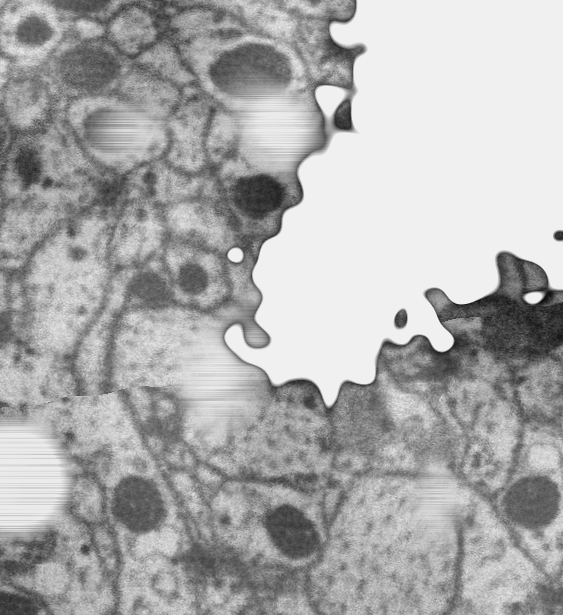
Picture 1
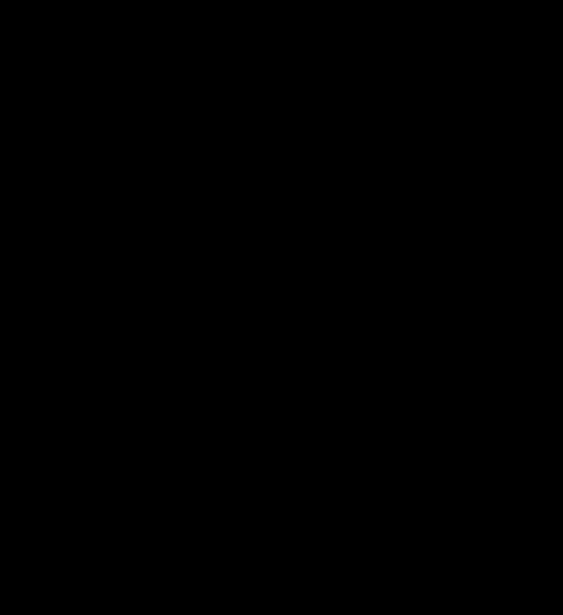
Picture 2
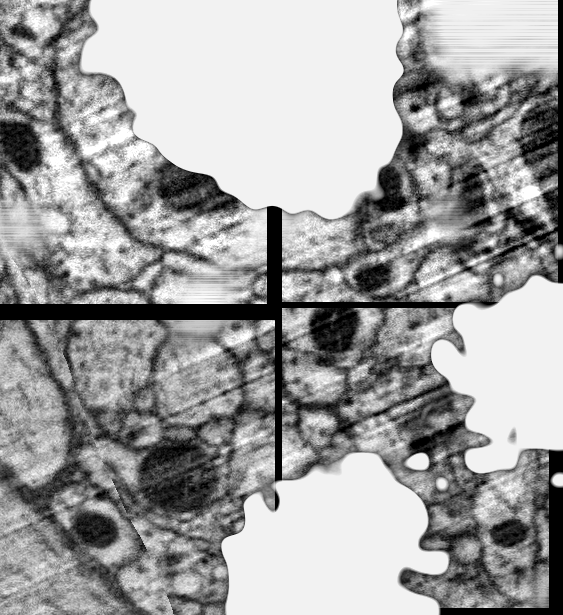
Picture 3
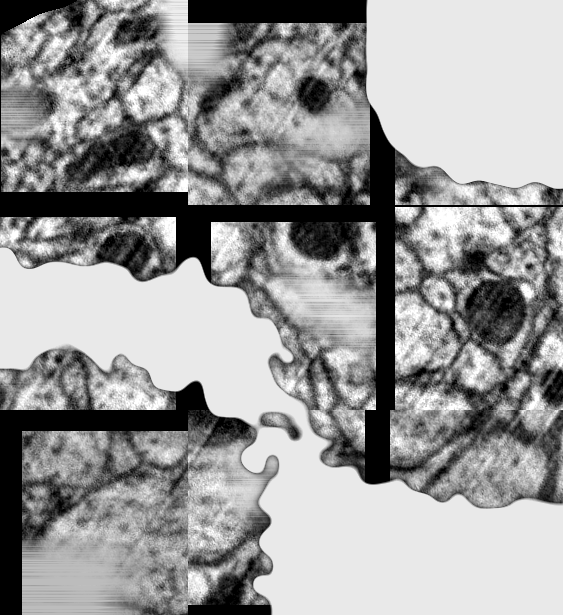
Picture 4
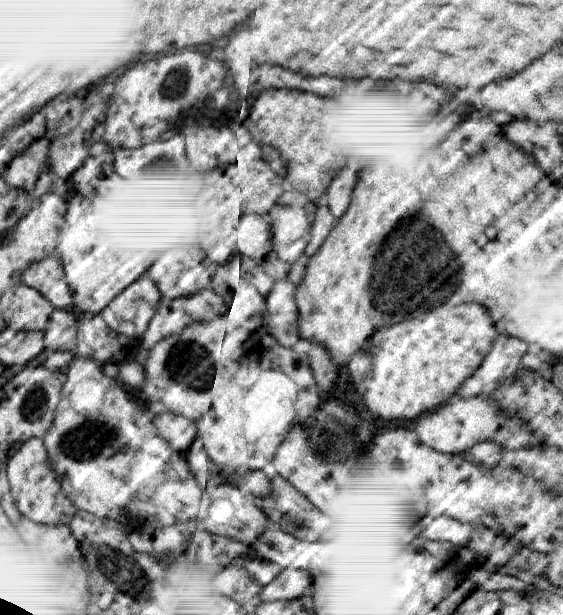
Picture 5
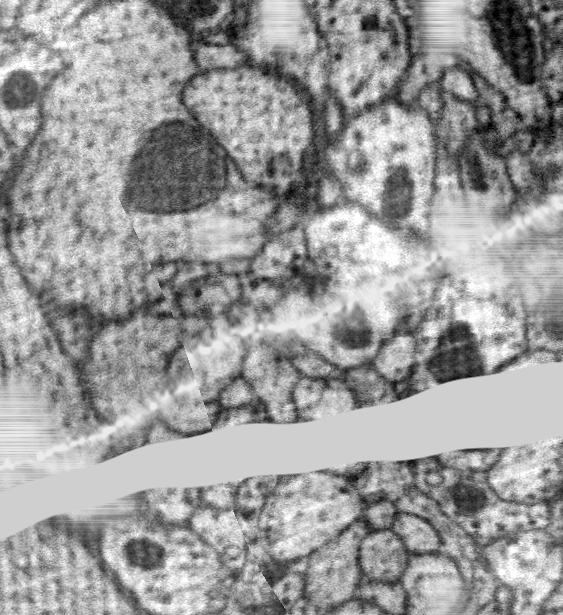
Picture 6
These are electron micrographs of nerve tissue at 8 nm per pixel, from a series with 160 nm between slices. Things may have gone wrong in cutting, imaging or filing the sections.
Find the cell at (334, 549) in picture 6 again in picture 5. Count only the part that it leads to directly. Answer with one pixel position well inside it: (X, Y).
(48, 279)

